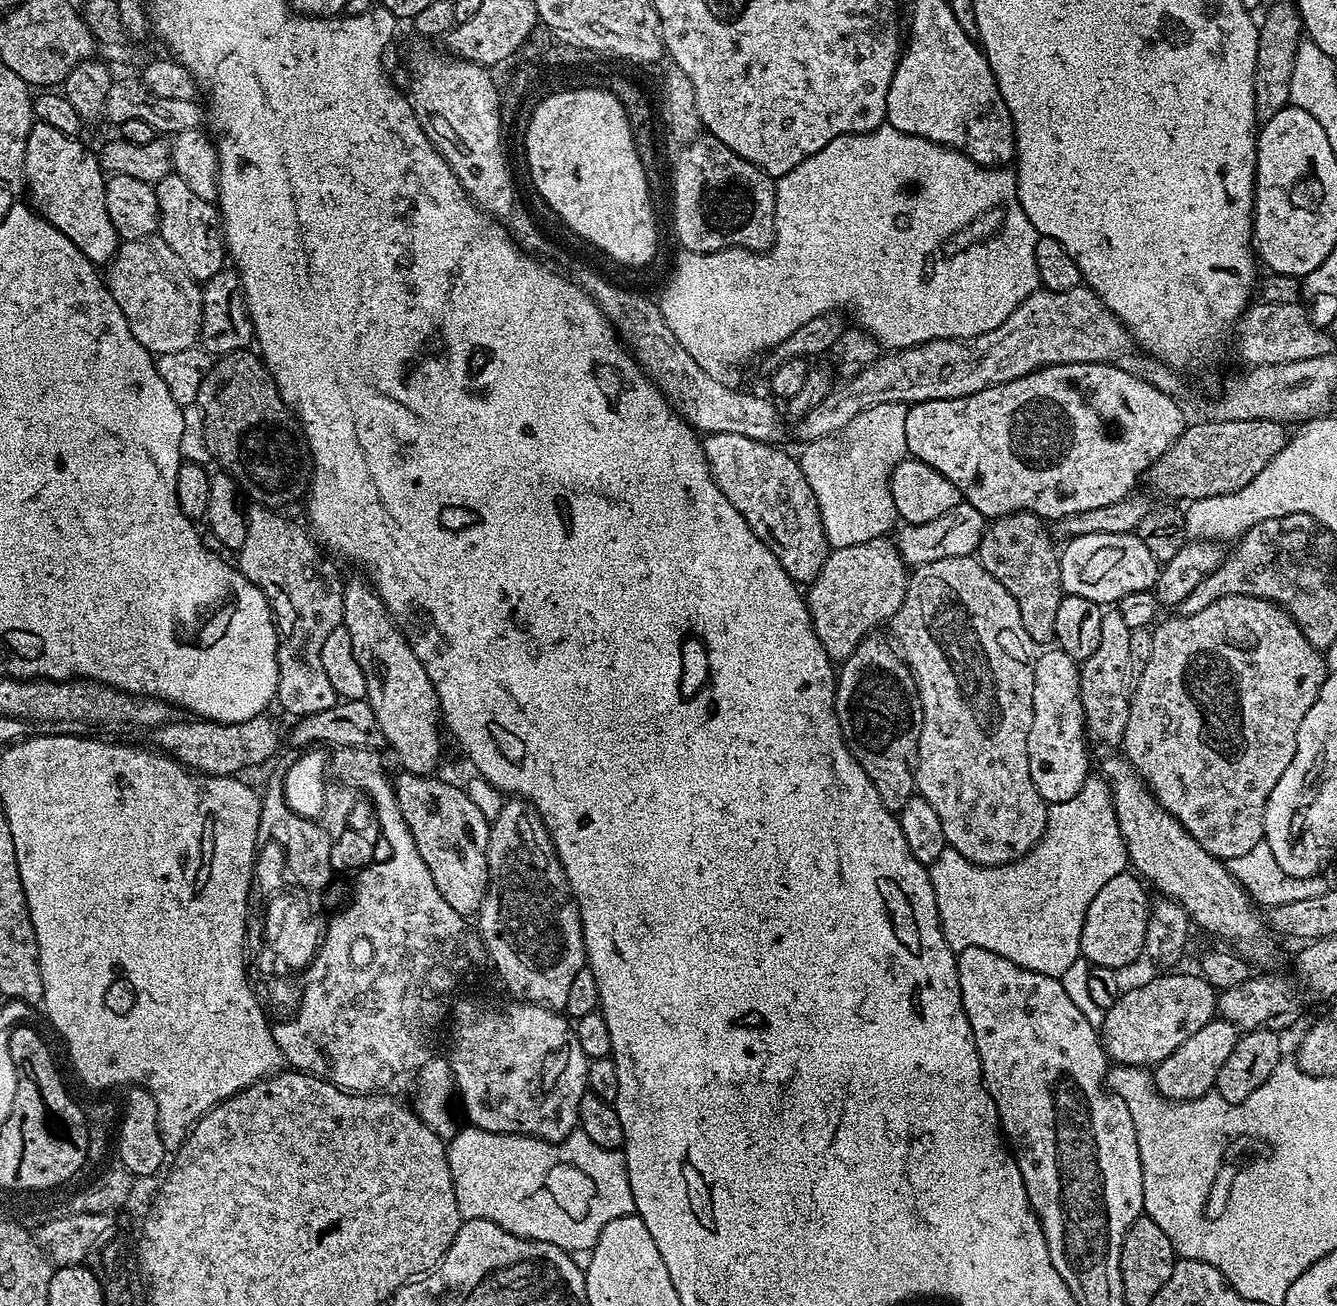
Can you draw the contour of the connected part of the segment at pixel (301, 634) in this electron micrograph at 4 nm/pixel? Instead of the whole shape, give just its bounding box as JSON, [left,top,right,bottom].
[238,504,345,718]

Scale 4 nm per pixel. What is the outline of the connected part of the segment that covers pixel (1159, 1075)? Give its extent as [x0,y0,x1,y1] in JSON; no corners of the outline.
[1154,1018,1238,1100]

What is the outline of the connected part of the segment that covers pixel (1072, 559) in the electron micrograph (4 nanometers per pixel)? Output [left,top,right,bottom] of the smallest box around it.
[1059,532,1161,606]

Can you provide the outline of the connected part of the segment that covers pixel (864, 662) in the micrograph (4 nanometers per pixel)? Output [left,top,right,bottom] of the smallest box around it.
[836,635,924,814]

